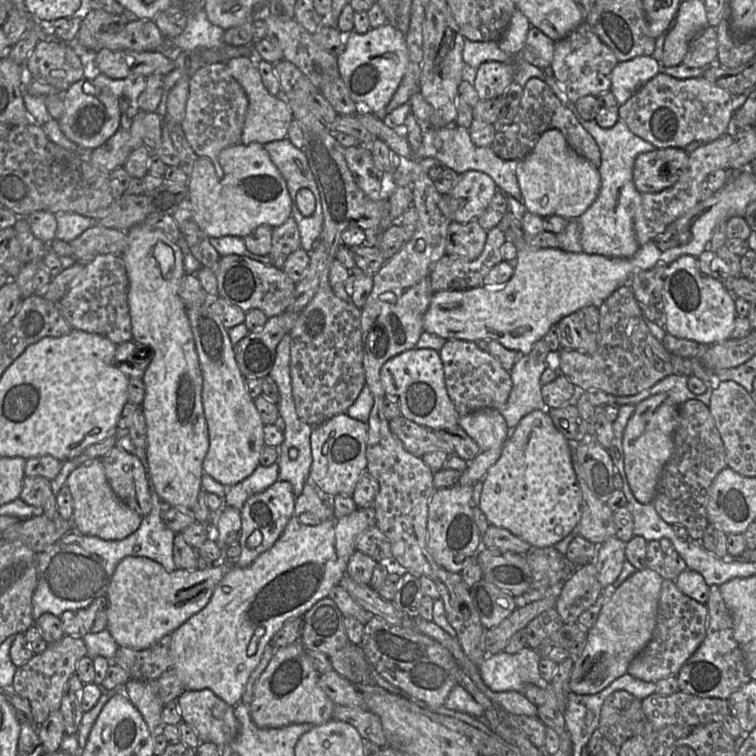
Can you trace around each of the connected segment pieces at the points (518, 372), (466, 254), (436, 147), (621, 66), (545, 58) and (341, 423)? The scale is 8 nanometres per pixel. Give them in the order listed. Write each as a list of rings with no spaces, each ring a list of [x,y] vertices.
[[[519,355],[509,371],[512,389],[505,405],[499,409],[508,428],[514,429],[519,421],[534,410],[546,409],[541,392],[540,377],[549,362],[537,361],[527,355]]]
[[[477,220],[462,224],[452,222],[446,236],[446,254],[465,260],[476,259],[483,251],[487,231]]]
[[[453,124],[442,128],[423,128],[421,146],[416,153],[413,153],[412,157],[414,159],[436,158],[443,167],[451,168],[458,174],[463,174],[469,170],[481,171],[493,179],[498,190],[513,196],[520,202],[523,200],[516,176],[516,169],[520,160],[504,160],[498,157],[491,147],[476,146],[471,140],[469,129],[464,127]]]
[[[651,56],[619,61],[611,73],[611,88],[619,105],[624,104],[641,86],[661,72],[661,63]]]
[[[531,26],[527,33],[525,45],[517,56],[538,68],[545,69],[553,61],[554,43],[540,29]]]
[[[338,414],[320,425],[313,426],[310,436],[312,464],[310,479],[325,497],[344,495],[352,497],[360,475],[366,471],[367,423]]]

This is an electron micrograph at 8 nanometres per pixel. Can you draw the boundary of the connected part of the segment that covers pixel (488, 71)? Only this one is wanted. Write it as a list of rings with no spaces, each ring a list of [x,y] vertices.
[[[486,61],[475,72],[473,86],[480,100],[499,98],[514,82],[512,62]]]

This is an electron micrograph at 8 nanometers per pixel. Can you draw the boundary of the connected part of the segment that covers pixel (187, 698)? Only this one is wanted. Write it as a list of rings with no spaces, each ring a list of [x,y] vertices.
[[[210,689],[184,691],[176,701],[182,721],[194,729],[200,742],[211,742],[220,750],[236,739],[239,721],[233,707]]]

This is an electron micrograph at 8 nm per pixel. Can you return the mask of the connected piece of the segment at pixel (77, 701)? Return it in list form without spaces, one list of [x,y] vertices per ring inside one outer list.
[[[73,674],[67,681],[62,695],[61,711],[64,724],[65,734],[76,734],[81,723],[83,710],[81,708],[81,694],[84,684],[76,674]]]

